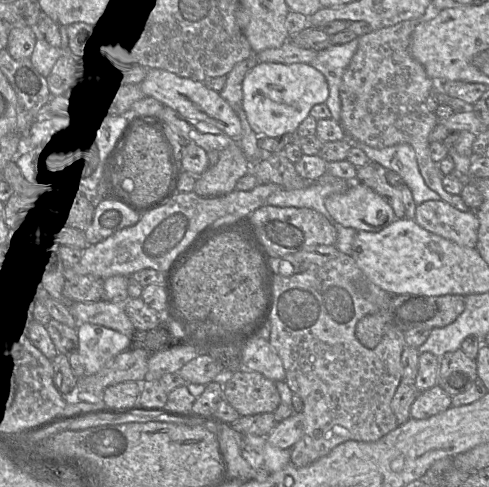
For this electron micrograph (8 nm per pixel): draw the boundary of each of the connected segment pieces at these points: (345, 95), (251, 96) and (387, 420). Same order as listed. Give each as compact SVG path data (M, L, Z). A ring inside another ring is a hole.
M420 18L401 21L393 26L373 30L357 37L358 47L349 66L345 70L340 86L341 118L340 125L353 143L363 143L372 148L382 149L397 144L409 144L415 151L419 171L426 185L439 194L443 201L462 212L472 212L461 195L448 193L443 187L443 177L439 164L430 156L428 136L438 124L438 117L426 106L426 99L436 83L431 79L410 51L411 36Z
M258 63L242 84L242 106L251 129L258 137L276 138L295 134L313 106L326 103L329 88L324 75L307 63Z
M345 253L322 266L290 276L273 272L272 283L268 341L282 360L285 382L304 404L303 435L290 449L291 463L295 467L306 467L346 441L374 442L395 430L399 424L391 401L402 378L405 332L389 331L374 349L363 346L355 335L357 323L367 315L385 311L393 296L370 281L353 257Z

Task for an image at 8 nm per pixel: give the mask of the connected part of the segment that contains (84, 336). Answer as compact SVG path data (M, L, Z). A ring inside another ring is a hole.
M81 324L76 328L77 353L85 375L102 370L118 354L130 349L130 337L102 326Z

